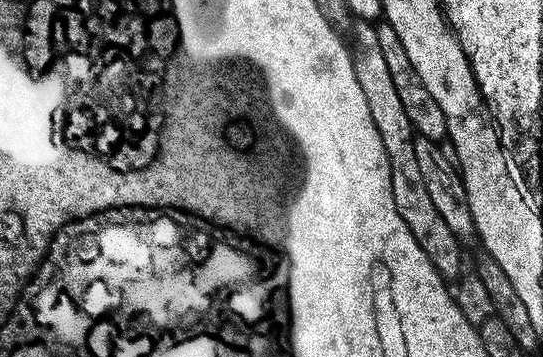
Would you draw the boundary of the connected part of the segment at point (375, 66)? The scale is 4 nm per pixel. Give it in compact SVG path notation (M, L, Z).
M373 33L373 35L361 36L359 52L356 50L353 58L361 93L365 93L365 101L369 105L373 125L377 125L377 133L381 133L381 145L385 145L391 174L393 201L397 205L397 213L401 213L401 221L409 225L409 233L417 237L417 245L425 249L425 257L433 261L437 273L443 276L444 280L454 280L460 274L458 273L459 266L463 263L463 255L459 252L461 241L453 233L453 229L445 225L441 213L437 213L437 208L433 206L433 200L429 198L429 192L425 189L425 181L421 178L421 168L417 166L417 156L413 153L415 129L411 126L409 117L405 117L401 97L397 97L397 85L393 85L393 77L389 69L385 69L385 57L381 57L379 48L379 35Z

